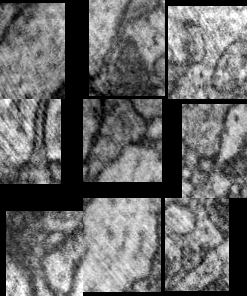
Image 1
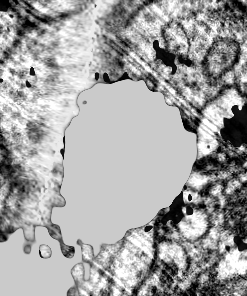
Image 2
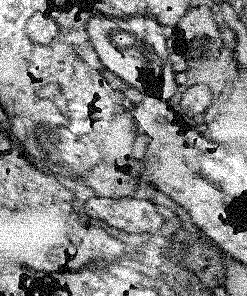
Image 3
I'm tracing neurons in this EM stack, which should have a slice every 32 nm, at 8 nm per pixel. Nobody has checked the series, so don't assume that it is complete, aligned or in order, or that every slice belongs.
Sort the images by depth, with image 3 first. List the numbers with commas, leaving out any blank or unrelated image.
3, 2, 1

